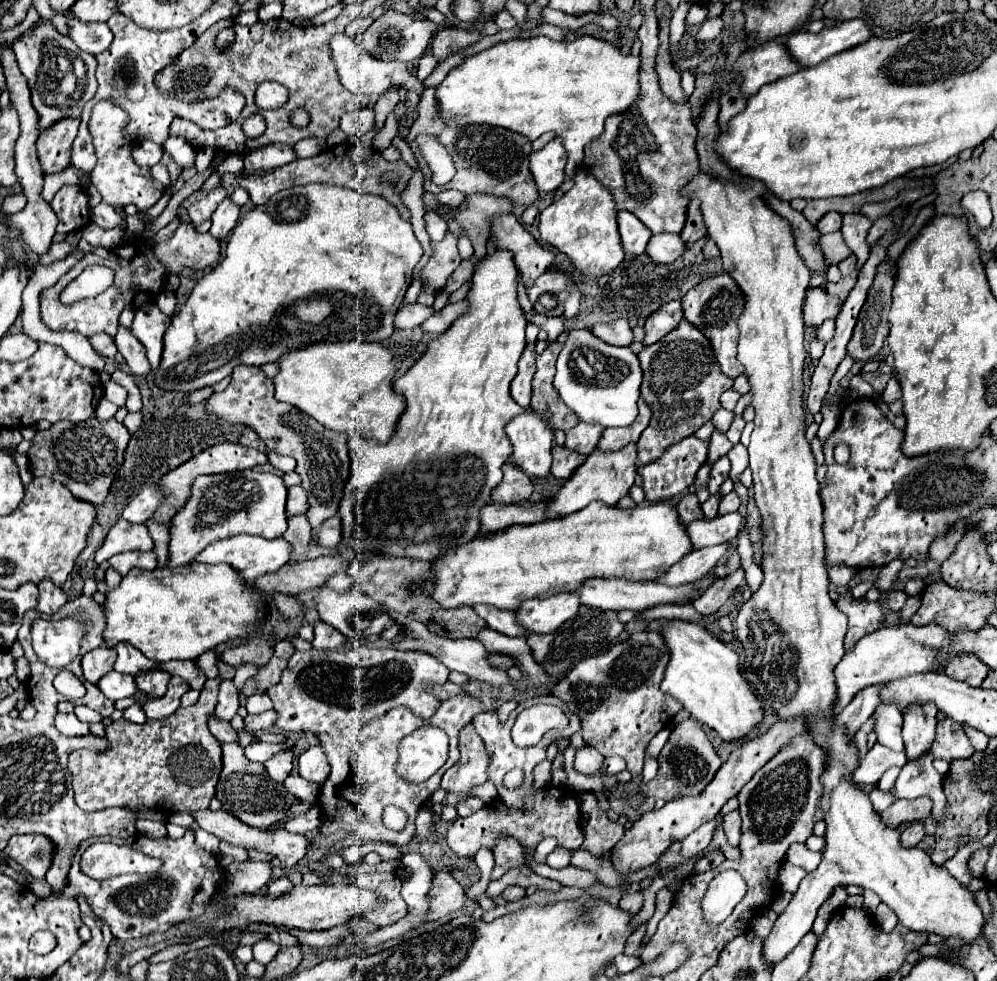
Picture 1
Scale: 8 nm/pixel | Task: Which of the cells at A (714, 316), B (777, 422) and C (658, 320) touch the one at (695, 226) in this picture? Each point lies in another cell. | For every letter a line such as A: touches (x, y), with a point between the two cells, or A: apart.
A: apart
B: touches (701, 213)
C: apart

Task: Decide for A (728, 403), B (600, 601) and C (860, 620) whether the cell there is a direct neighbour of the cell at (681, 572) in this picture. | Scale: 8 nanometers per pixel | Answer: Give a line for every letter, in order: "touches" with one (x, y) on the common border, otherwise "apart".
A: apart
B: touches (671, 586)
C: apart

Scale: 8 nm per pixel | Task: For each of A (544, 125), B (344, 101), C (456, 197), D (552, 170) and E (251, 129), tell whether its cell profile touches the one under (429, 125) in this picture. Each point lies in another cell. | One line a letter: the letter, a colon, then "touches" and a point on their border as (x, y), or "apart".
A: touches (475, 124)
B: apart
C: touches (454, 189)
D: touches (532, 174)
E: apart

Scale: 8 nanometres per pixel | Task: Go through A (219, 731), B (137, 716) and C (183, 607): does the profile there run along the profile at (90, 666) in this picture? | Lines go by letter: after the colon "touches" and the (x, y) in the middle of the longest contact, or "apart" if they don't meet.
A: apart
B: apart
C: touches (107, 647)

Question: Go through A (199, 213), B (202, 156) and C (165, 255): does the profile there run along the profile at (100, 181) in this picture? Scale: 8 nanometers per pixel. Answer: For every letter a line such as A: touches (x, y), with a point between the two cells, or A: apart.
A: apart
B: apart
C: apart

